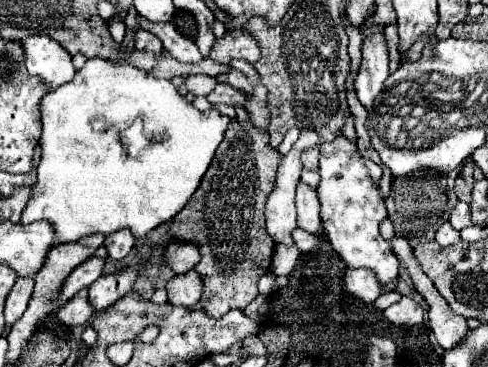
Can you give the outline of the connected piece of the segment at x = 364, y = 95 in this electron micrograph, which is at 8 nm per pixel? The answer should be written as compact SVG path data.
M383 29L373 33L363 33L363 61L361 71L355 79L355 91L361 105L371 111L375 97L381 93L385 79L389 77L389 57L387 57L387 41Z

